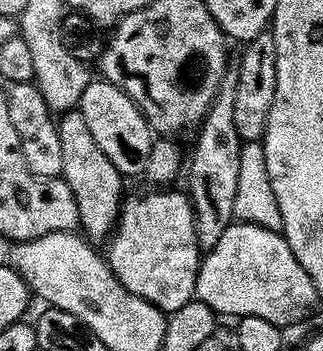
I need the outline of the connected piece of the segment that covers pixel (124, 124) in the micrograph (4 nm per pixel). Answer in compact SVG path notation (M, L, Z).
M96 78L86 86L86 90L82 90L78 110L94 142L98 142L102 154L114 162L120 175L125 178L139 177L143 173L146 158L150 158L154 139L154 133L148 127L148 119L140 113L139 106L118 86L103 78Z

